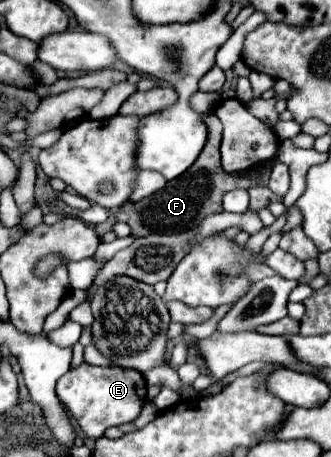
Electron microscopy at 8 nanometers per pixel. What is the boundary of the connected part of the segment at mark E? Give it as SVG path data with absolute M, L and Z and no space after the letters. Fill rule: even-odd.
M75 367L57 381L57 395L67 411L77 419L87 437L98 439L113 425L123 425L141 413L147 399L143 373L123 367Z

